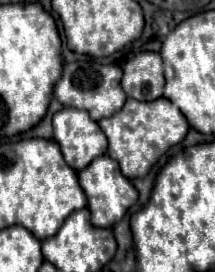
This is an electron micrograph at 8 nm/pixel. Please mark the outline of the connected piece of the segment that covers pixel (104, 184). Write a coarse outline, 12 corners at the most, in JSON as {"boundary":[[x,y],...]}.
{"boundary":[[106,154],[80,170],[92,224],[110,228],[138,200]]}

